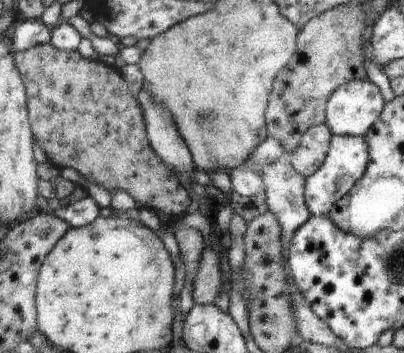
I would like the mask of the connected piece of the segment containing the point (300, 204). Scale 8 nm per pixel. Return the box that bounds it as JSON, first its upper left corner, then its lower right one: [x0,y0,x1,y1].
[246,157,312,258]

